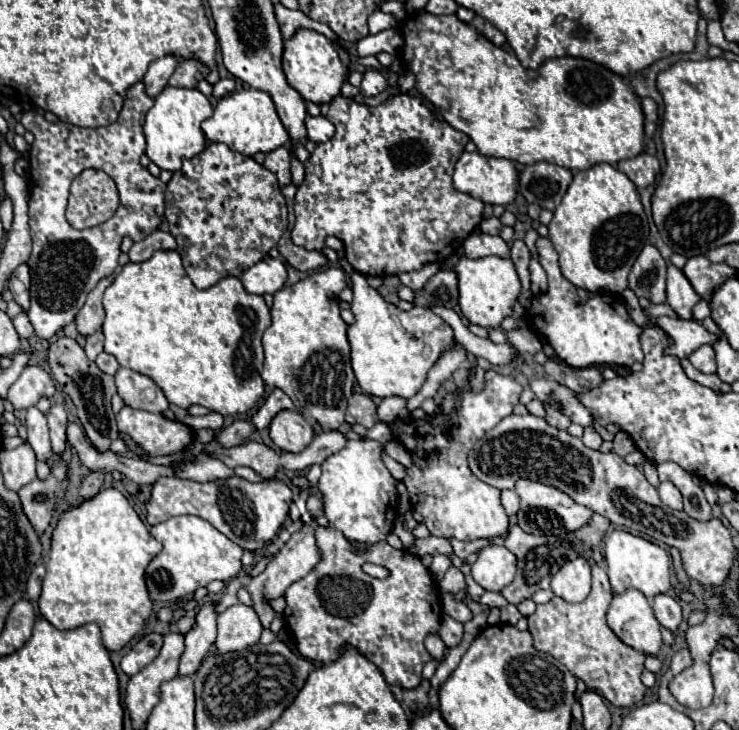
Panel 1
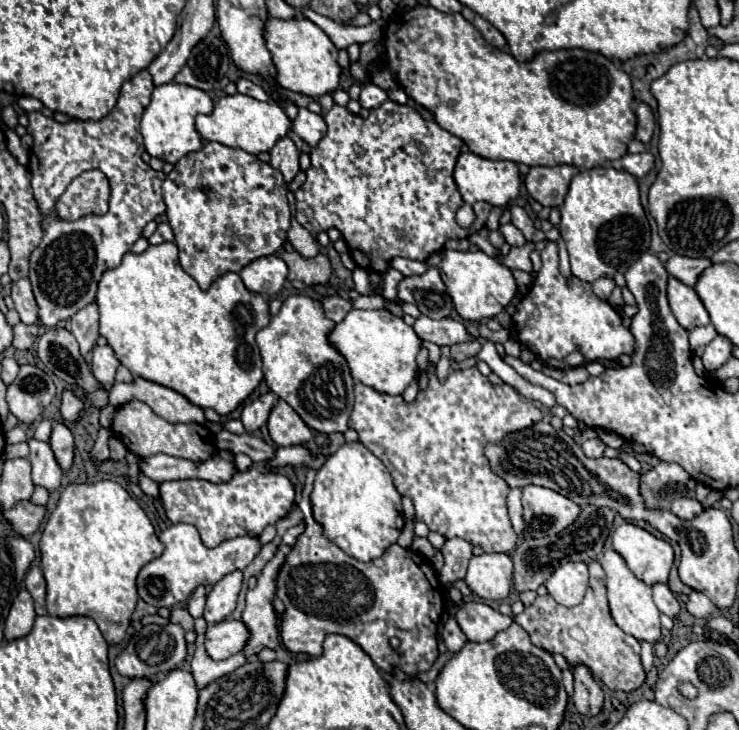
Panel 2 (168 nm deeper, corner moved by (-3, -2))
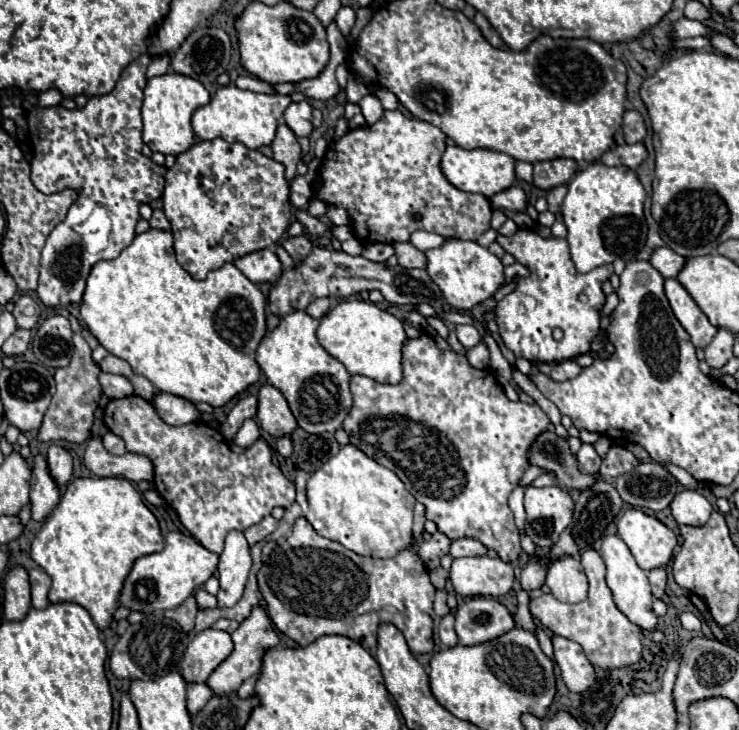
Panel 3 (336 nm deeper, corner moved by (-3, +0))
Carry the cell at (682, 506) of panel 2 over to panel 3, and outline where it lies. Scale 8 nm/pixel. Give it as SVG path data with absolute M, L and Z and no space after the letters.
M684 490L676 494L670 508L676 522L686 526L704 526L712 514L710 502L696 490Z

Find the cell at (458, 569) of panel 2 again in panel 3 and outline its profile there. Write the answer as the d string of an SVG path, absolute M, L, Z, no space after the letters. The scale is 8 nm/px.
M462 538L462 540L454 540L452 548L450 548L450 556L452 558L460 558L460 556L486 556L486 546L478 540L470 540L470 538Z

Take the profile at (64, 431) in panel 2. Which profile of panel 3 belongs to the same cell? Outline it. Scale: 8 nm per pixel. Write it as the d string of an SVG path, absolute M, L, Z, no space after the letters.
M52 444L46 454L46 462L48 462L48 472L54 478L54 482L58 486L68 484L68 480L72 476L72 456L68 454L68 450Z

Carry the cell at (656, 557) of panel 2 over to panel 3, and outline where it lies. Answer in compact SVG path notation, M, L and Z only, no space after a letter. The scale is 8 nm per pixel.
M630 508L618 520L618 536L628 544L642 570L666 566L678 544L676 534L656 516Z

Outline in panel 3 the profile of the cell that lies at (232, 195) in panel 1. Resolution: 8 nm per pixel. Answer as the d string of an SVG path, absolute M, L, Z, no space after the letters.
M222 138L198 142L184 154L176 156L176 164L166 172L162 204L172 226L170 232L174 236L176 258L196 280L204 280L210 270L216 270L226 262L234 262L244 254L272 248L292 222L292 204L284 166L258 150L248 150L242 142L226 142Z

